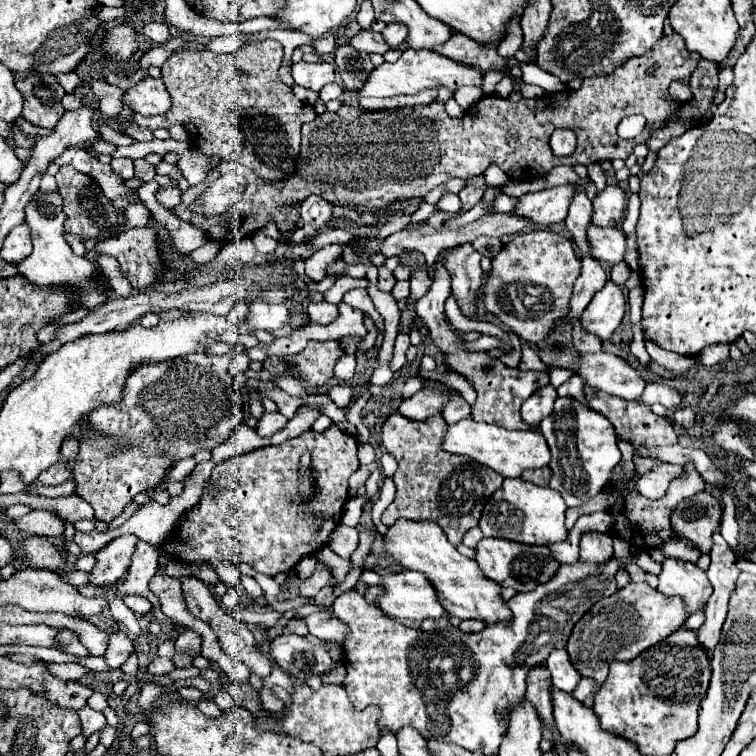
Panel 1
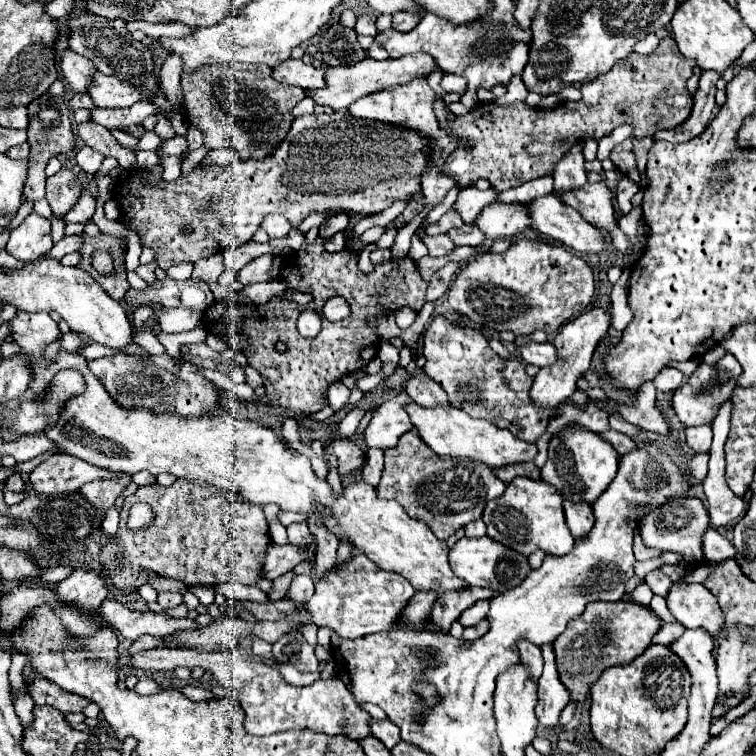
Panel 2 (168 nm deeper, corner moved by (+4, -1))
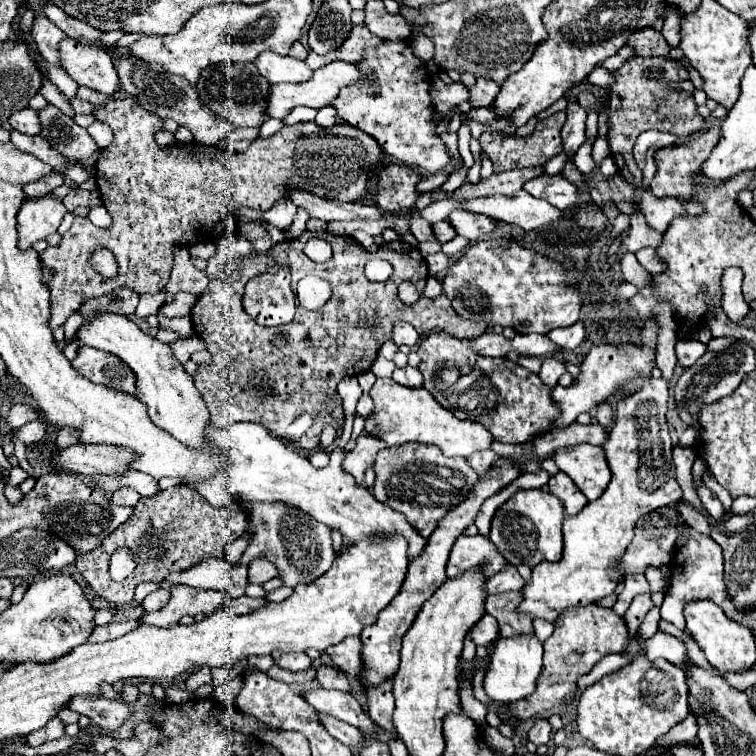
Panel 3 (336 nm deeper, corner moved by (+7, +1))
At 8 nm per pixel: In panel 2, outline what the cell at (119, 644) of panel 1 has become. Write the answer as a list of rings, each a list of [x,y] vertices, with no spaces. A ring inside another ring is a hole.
[[[151,648],[133,656],[119,658],[117,668],[135,668],[135,670],[175,670],[177,666],[195,668],[201,666],[207,672],[215,674],[220,686],[225,686],[229,698],[237,698],[241,708],[245,710],[245,730],[251,736],[271,736],[287,730],[313,730],[329,736],[349,736],[363,740],[371,734],[369,712],[365,712],[351,696],[349,688],[339,680],[317,680],[311,686],[293,686],[285,682],[281,672],[275,666],[263,664],[243,650],[227,650],[227,652],[197,652],[187,648]]]

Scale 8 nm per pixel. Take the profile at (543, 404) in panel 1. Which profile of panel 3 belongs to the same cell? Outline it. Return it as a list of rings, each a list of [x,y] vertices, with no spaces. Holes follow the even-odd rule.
[[[546,358],[544,364],[542,364],[542,370],[538,372],[538,376],[540,376],[540,380],[542,380],[546,386],[554,388],[554,386],[558,384],[558,378],[560,378],[564,372],[566,372],[566,368],[564,368],[564,364],[562,364],[560,358]]]

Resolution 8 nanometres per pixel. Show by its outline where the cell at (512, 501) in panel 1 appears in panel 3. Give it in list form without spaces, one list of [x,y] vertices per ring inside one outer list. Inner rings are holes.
[[[540,488],[520,490],[496,512],[488,538],[492,540],[496,550],[506,558],[508,564],[528,564],[530,568],[534,568],[544,560],[558,562],[562,558],[562,522],[564,508],[562,502],[554,498],[554,494],[542,492]]]

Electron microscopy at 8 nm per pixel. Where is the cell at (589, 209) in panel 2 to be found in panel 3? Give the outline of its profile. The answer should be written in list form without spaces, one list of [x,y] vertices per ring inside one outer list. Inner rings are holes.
[[[560,174],[534,178],[534,180],[526,182],[522,188],[528,194],[532,194],[534,198],[546,200],[548,204],[552,204],[558,210],[574,210],[574,206],[578,206],[578,200],[580,200],[576,186]]]

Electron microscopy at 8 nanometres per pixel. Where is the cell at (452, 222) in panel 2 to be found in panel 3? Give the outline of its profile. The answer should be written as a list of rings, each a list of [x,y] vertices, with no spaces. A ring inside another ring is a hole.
[[[444,220],[444,222],[436,222],[436,224],[432,224],[432,232],[434,232],[434,236],[436,236],[436,240],[440,242],[440,244],[446,244],[448,240],[452,240],[454,236],[456,236],[456,232],[454,232],[454,228]]]

